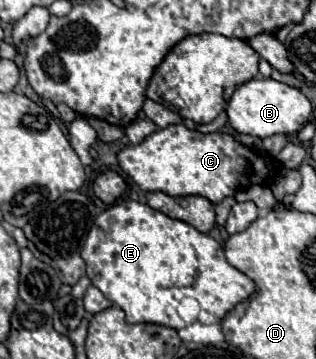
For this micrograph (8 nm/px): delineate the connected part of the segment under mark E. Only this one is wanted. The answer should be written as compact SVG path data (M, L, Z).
M120 200L96 218L86 238L82 258L86 262L86 274L92 284L126 312L128 324L152 322L180 330L186 328L186 322L178 314L187 315L197 311L200 311L198 322L220 324L224 316L236 308L236 304L250 298L256 290L256 284L246 274L226 262L222 246L212 236L202 234L194 226L182 220L174 220L134 200Z

